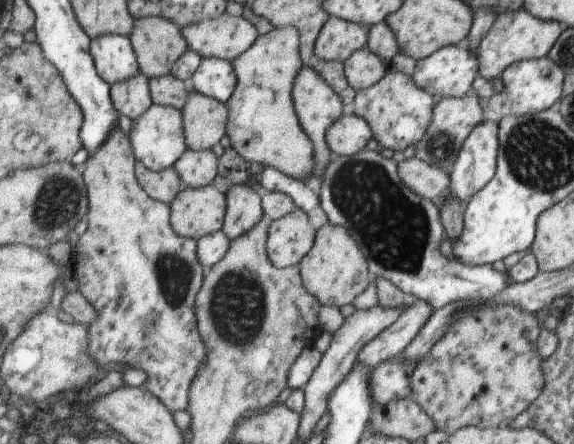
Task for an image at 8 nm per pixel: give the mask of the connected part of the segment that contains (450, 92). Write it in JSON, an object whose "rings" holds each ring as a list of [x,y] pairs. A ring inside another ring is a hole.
{"rings":[[[455,44],[441,47],[432,55],[417,59],[415,62],[413,80],[416,87],[423,88],[431,95],[439,95],[440,98],[463,97],[479,72],[479,61],[476,60],[476,55],[471,51],[455,47]]]}

